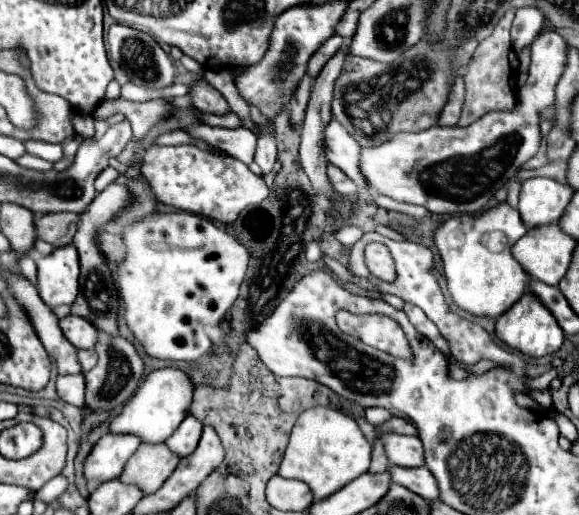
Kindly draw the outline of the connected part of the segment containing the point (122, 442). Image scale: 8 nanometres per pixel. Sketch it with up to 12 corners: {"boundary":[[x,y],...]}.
{"boundary":[[104,435],[84,461],[86,481],[118,479],[134,435]]}

